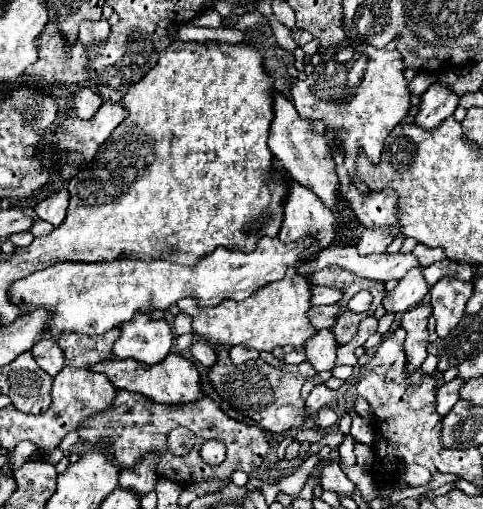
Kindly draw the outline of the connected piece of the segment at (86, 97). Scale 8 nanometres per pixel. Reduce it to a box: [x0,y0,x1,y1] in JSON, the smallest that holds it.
[73,87,103,121]

